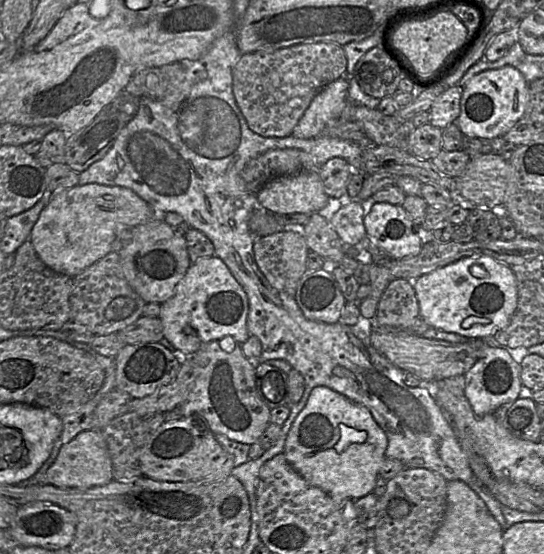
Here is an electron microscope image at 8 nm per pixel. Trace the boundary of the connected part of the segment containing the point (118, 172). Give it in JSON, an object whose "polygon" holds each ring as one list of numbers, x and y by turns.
{"polygon":[[235,28,215,40,198,60,181,62,184,63,183,80,175,90,159,101,140,98,137,114,122,129,111,149,102,159,79,173,79,185,96,183,131,189,150,206,155,206,164,213,180,214,190,228,201,231,212,242,214,255,225,263,247,295,249,304,247,329,250,335,260,340,262,346,261,355,256,364,267,362,269,359,282,359,304,378,303,395,300,401,290,408,289,416,281,426,279,438,283,434,288,434,293,421,306,405,311,390,317,386,329,387,369,410,387,436,386,458,400,460,405,468,429,469,440,474,447,481,459,480,468,484,484,501,504,533,509,526,502,514,501,504,477,481,452,424,425,385,407,386,404,383,405,372,382,356,370,344,370,334,362,332,356,325,348,326,341,322,327,324,307,319,297,305,294,295,272,287,259,270,254,260,253,235,248,227,249,216,257,206,256,195,246,189,241,177,241,171,250,160,267,150,295,148,310,154,313,158,313,166,319,170,329,159,341,157,350,164,354,172,365,173,362,148,358,142,327,135,310,139,300,139,292,135,282,138,263,137,251,131,235,102,232,91,233,68,241,55,237,46]]}

